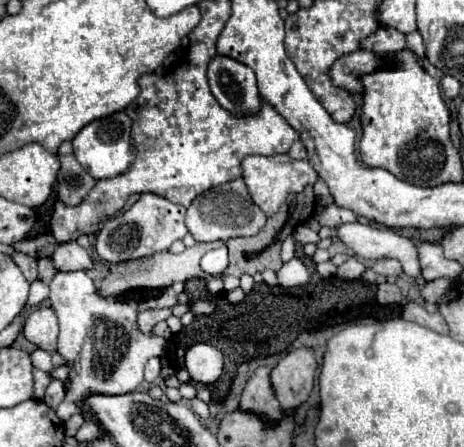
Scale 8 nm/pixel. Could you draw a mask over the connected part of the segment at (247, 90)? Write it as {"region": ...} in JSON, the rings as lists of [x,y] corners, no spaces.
{"region":[[[216,56],[208,66],[208,82],[218,104],[236,118],[254,116],[262,108],[254,70],[228,56]]]}

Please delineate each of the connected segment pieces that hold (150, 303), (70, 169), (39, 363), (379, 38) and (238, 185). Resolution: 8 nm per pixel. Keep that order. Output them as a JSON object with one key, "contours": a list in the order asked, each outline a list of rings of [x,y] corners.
{"contours":[[[[176,282],[162,290],[158,298],[150,298],[144,302],[138,302],[138,310],[152,310],[152,308],[172,308],[178,302],[178,294],[184,290],[184,282]]],[[[60,156],[60,170],[58,170],[58,198],[68,204],[76,206],[94,186],[94,178],[84,172],[74,156]]],[[[36,348],[36,350],[30,354],[30,358],[32,358],[34,368],[38,368],[38,370],[48,372],[50,368],[54,368],[54,366],[52,366],[52,362],[50,362],[50,354],[48,354],[48,352],[44,352],[44,350],[40,350],[40,348]]],[[[378,26],[376,32],[360,40],[360,48],[376,52],[376,54],[394,54],[406,48],[406,36],[394,28]]],[[[242,178],[224,182],[216,188],[210,188],[196,196],[186,212],[186,226],[188,232],[196,238],[196,242],[214,242],[214,240],[228,240],[232,236],[252,236],[264,226],[264,212],[252,204],[248,196],[246,184]]]]}

